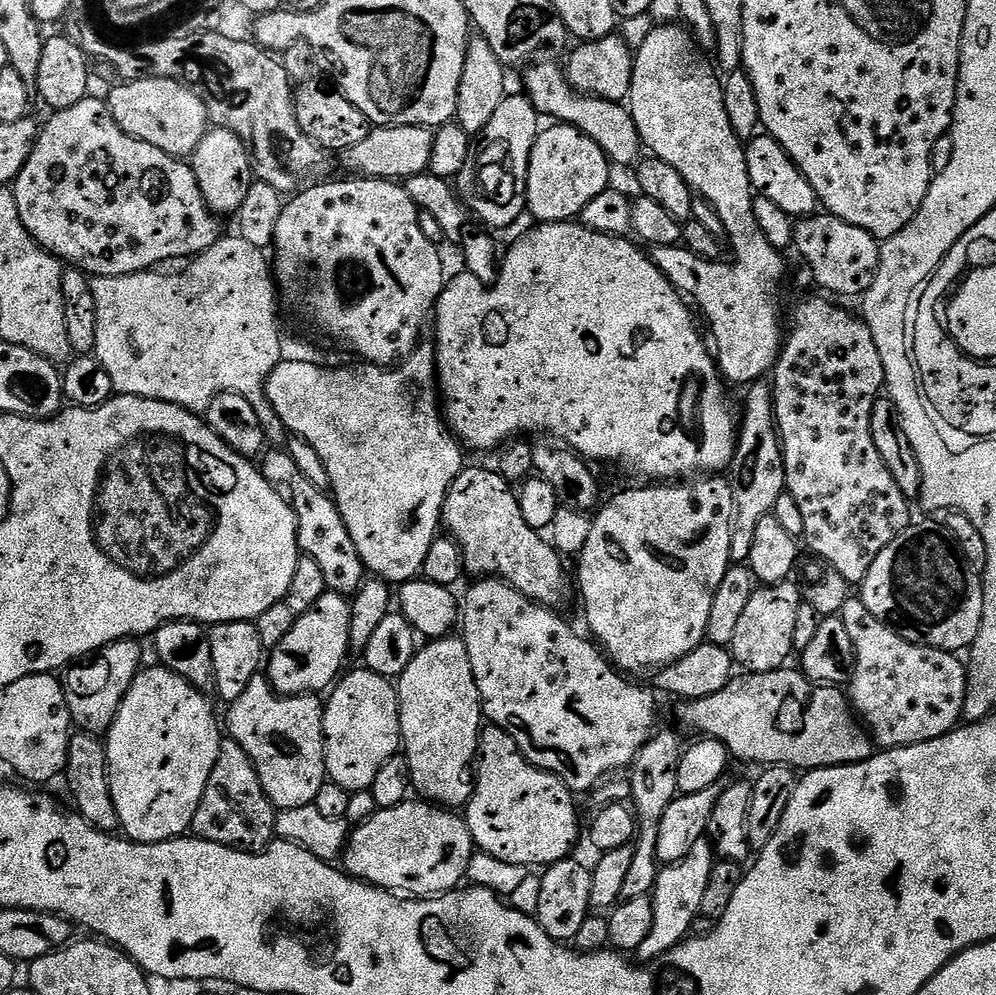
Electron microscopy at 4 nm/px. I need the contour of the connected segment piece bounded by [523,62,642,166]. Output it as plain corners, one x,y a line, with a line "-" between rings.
537,62
523,73
523,91
541,117
553,116
553,121
570,124
582,134
588,135
601,147
613,165
635,165
641,159
642,141
638,134
638,126
627,107
621,106
615,100
600,100
596,96
586,96
583,92
577,92
568,80
565,69
552,63
556,62

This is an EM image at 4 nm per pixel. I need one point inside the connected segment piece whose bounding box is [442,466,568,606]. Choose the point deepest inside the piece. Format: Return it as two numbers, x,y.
483,516

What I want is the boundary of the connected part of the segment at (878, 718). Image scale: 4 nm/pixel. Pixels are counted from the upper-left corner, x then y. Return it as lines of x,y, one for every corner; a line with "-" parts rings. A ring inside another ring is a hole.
859,598
848,599
838,615
856,651
850,703
881,749
930,742
961,723
968,693
968,670
957,653
906,642
895,630
878,622

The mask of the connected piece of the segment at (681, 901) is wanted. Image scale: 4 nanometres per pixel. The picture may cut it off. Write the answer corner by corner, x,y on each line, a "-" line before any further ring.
703,839
694,845
694,850
690,850
686,858
661,867
656,879
656,887
650,893
653,902
654,924
649,937
638,951
638,956
644,959
641,961
659,961
661,956
665,956
671,948
676,947
693,931
696,918
700,915
702,898
706,895
706,886
710,886
712,868
717,863
718,856
713,845
707,839

